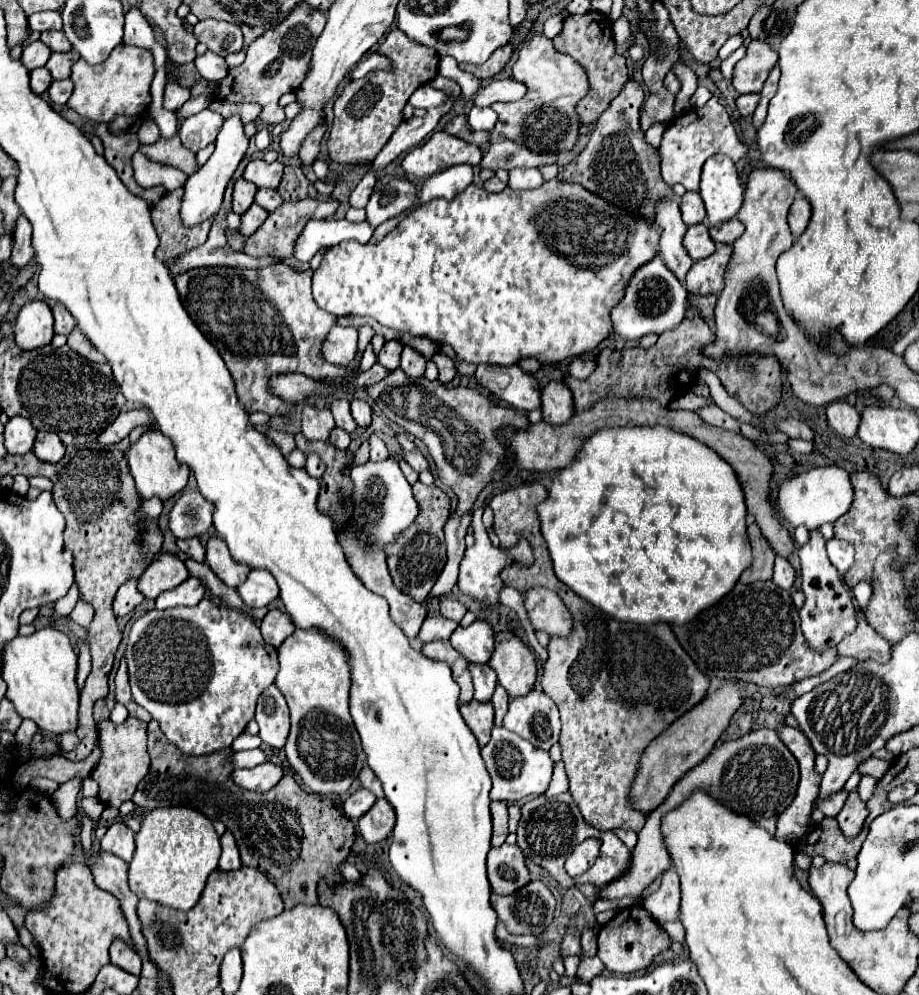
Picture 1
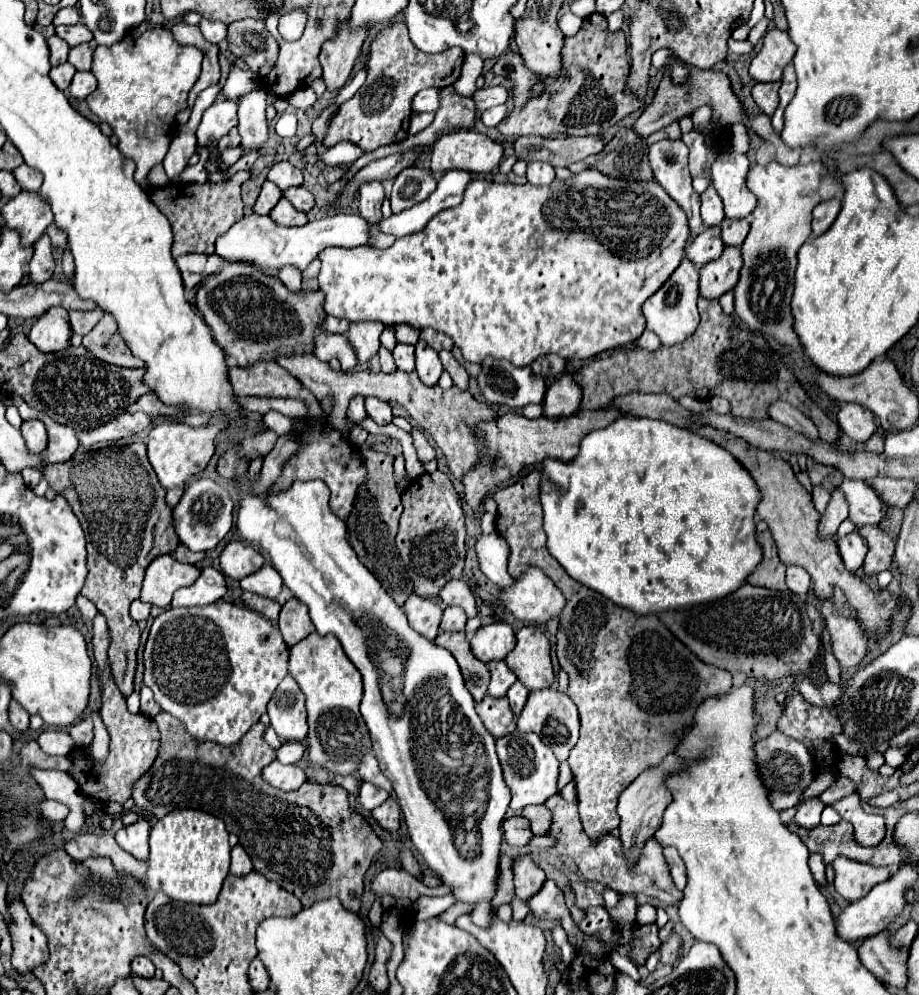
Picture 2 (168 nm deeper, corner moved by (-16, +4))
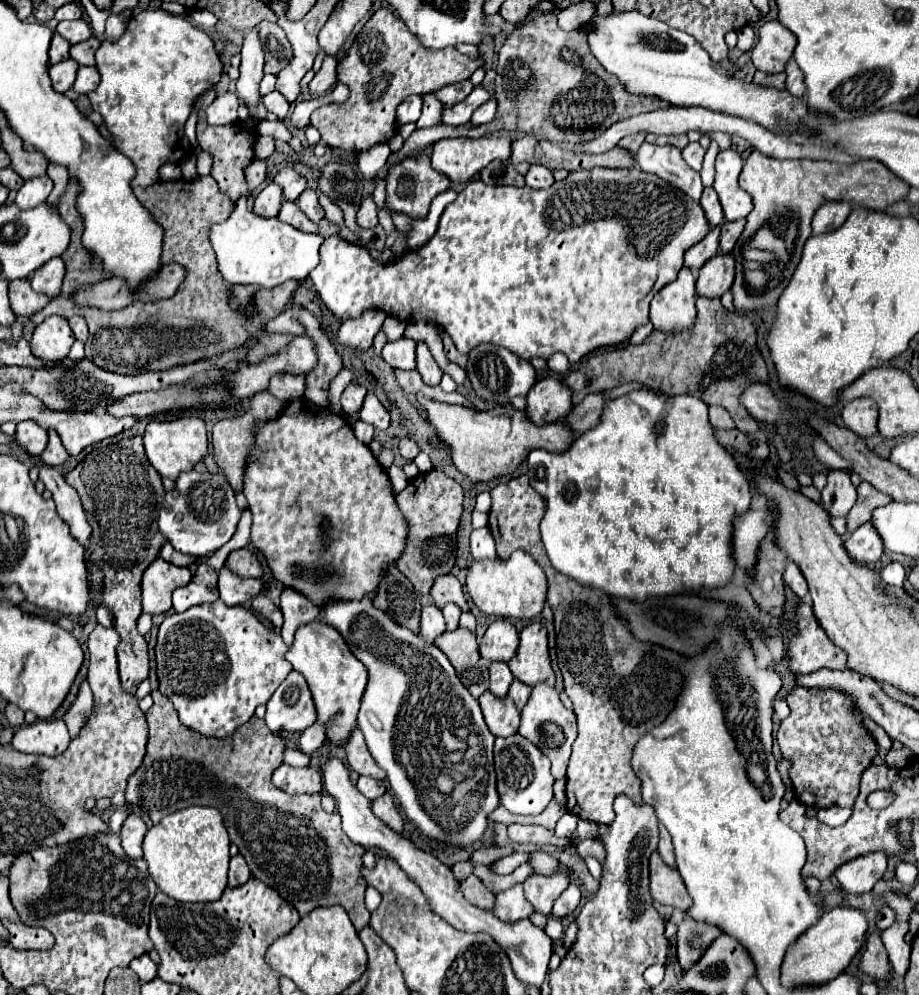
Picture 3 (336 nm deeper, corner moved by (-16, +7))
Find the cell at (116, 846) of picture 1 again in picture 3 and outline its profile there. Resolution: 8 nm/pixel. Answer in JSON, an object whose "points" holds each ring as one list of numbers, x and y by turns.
{"points":[[130,814,126,822,122,824,120,838,122,838,122,848,130,858,142,858,142,838,146,834,146,824,142,818]]}

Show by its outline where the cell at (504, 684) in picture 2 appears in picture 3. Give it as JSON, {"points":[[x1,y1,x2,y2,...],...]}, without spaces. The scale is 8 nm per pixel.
{"points":[[492,662,490,664,490,692,504,698,512,684,514,676,506,662]]}

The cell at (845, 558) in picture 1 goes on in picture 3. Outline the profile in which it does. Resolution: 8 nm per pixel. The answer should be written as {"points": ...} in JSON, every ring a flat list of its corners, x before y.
{"points":[[870,522,858,526,852,534,848,534,844,540,844,548,852,560,864,562,864,564,872,564,880,560,882,550,884,550,882,538,876,534]]}

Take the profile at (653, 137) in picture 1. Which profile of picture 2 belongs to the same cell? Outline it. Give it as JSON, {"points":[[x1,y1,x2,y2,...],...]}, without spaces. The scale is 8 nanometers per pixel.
{"points":[[658,141,648,145,648,159,656,181,668,191,668,195,682,205,692,229,690,241,700,233,700,195,692,187,688,173,688,147,684,141]]}

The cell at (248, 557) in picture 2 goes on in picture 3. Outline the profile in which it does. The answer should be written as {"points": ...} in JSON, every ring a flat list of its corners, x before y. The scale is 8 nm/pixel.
{"points":[[246,548,230,552,226,558,226,566,242,578,260,578,262,576,262,566,260,566,256,554]]}

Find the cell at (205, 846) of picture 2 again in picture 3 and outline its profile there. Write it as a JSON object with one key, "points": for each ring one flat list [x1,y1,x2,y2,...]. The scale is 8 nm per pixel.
{"points":[[190,806,168,814,144,836,144,860,158,890,180,902,214,902,226,888,230,838,216,808]]}

